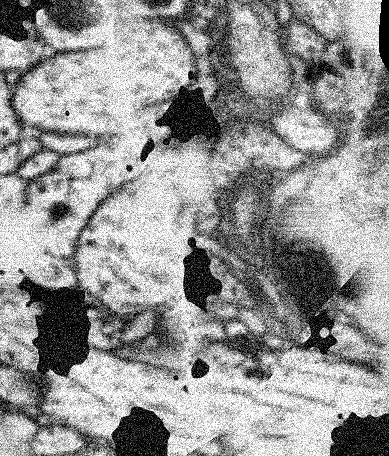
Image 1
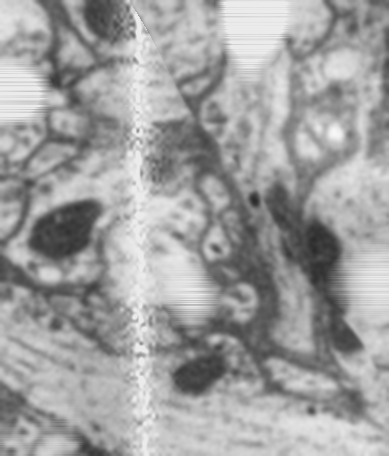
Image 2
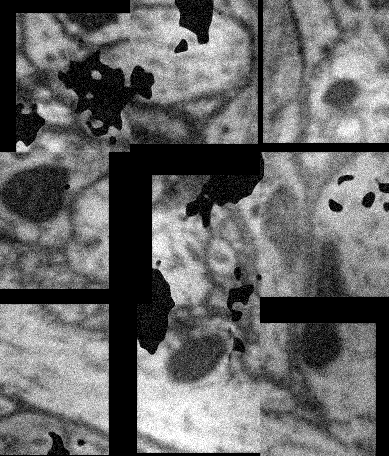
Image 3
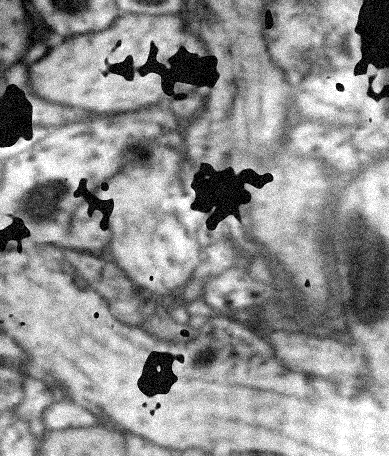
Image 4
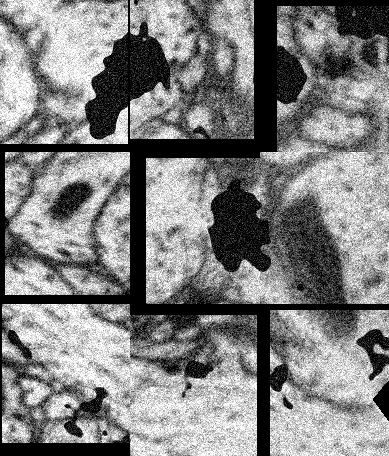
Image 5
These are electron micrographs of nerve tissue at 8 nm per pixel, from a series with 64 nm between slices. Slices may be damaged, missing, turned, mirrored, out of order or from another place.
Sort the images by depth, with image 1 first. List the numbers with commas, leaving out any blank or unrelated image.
1, 5, 4, 2, 3

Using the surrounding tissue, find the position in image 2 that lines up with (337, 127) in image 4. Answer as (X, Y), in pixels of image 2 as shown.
(333, 103)

